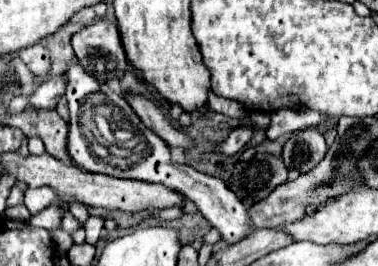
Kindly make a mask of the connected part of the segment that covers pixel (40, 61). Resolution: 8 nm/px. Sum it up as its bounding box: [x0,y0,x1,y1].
[18,44,50,76]

